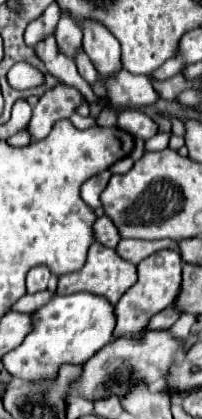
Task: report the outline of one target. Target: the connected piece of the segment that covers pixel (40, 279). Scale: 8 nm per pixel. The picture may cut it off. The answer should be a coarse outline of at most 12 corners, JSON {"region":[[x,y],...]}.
{"region":[[47,266],[31,268],[27,274],[27,292],[47,290]]}

